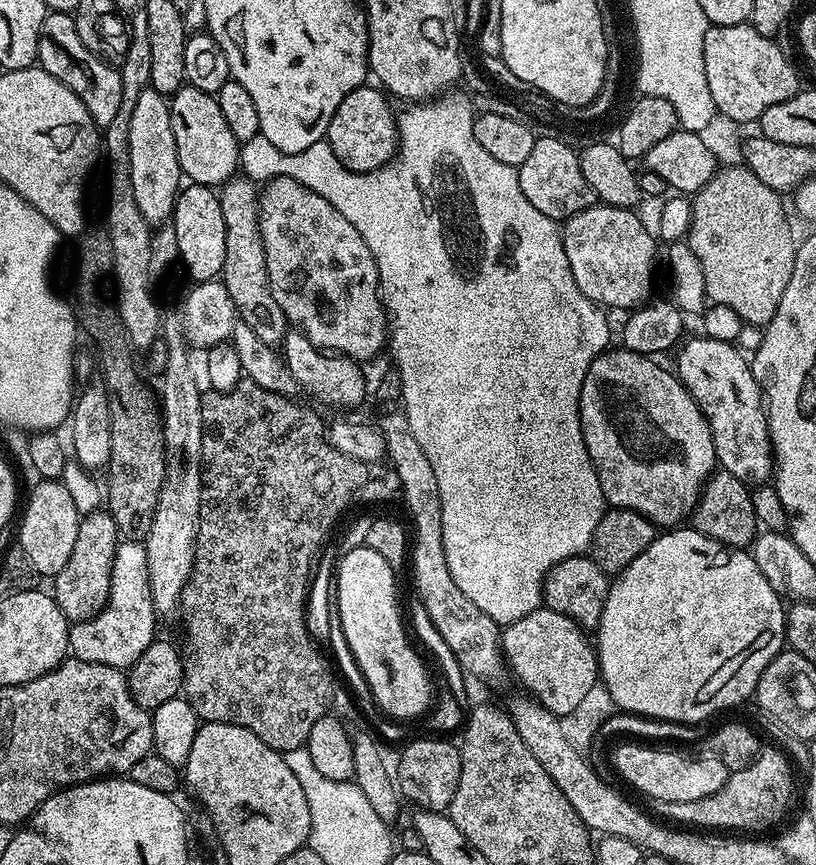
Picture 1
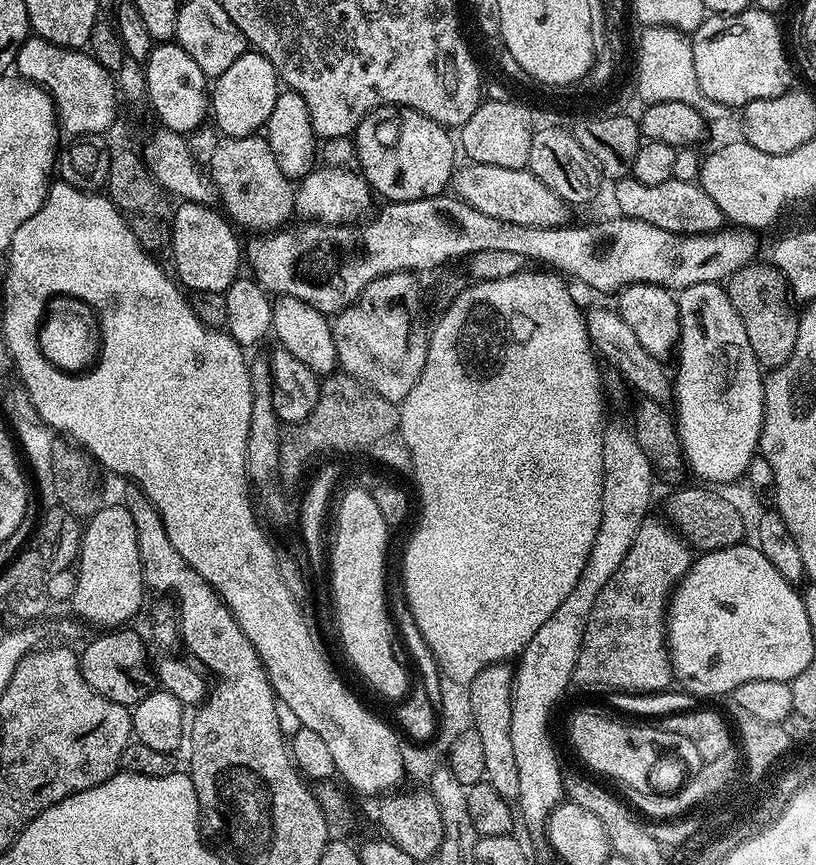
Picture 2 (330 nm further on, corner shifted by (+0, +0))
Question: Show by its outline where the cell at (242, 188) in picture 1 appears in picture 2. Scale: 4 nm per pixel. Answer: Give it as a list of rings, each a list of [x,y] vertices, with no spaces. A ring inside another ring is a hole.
[[[263,135],[220,138],[210,163],[210,175],[216,183],[219,203],[224,203],[223,211],[241,229],[253,228],[251,231],[256,234],[280,230],[296,212],[297,189],[278,166],[274,151]]]

